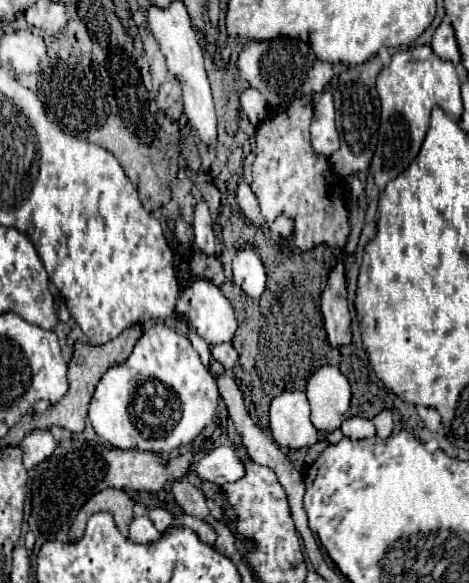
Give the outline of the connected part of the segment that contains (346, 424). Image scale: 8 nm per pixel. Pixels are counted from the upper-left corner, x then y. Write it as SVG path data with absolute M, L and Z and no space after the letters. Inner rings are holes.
M351 417L351 419L343 421L341 431L349 439L365 439L365 437L375 435L375 425L369 419L363 419L363 417Z

